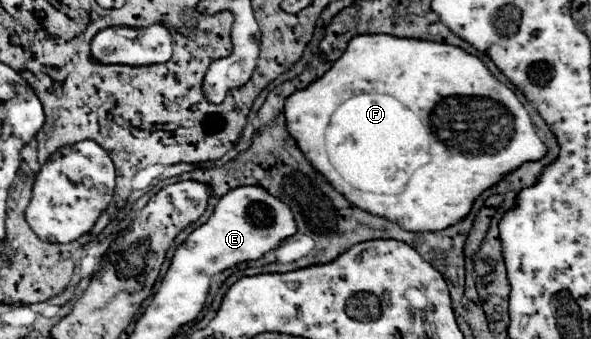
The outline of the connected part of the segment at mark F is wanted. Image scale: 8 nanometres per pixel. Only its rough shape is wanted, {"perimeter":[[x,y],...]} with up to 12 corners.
{"perimeter":[[355,36],[285,100],[337,192],[411,232],[547,154],[445,42]]}

